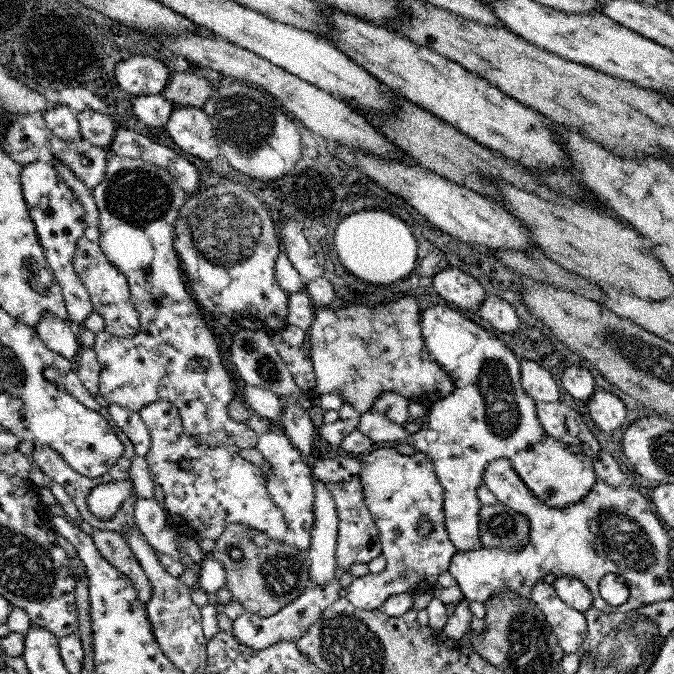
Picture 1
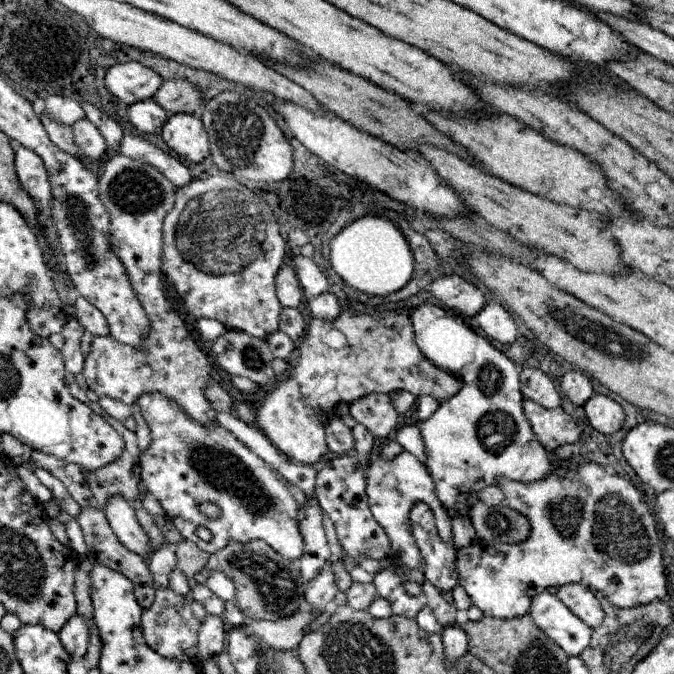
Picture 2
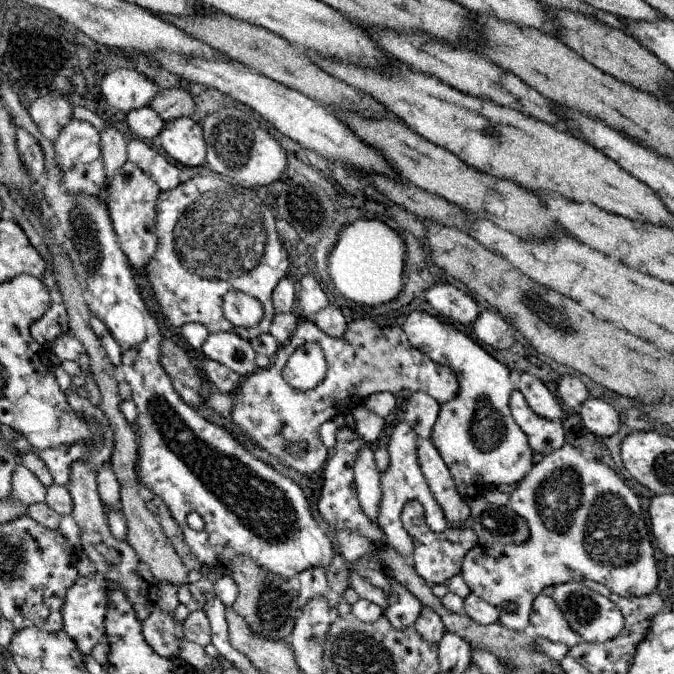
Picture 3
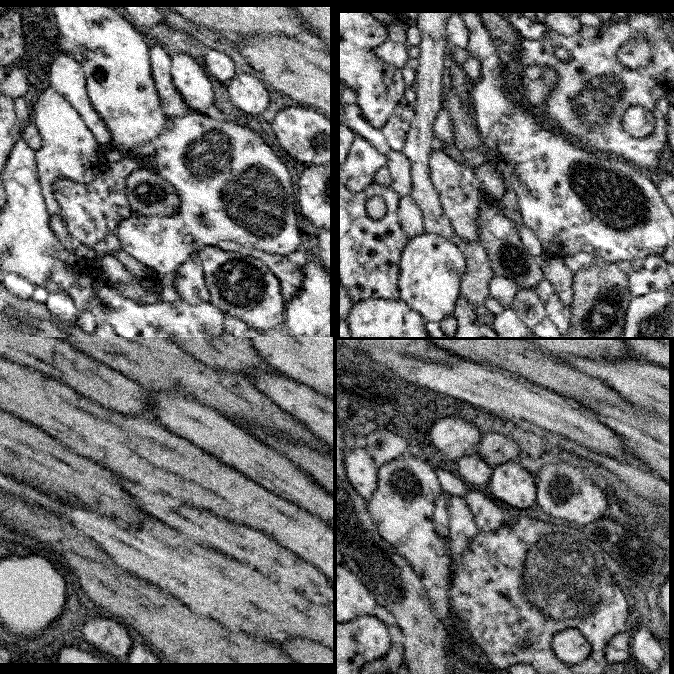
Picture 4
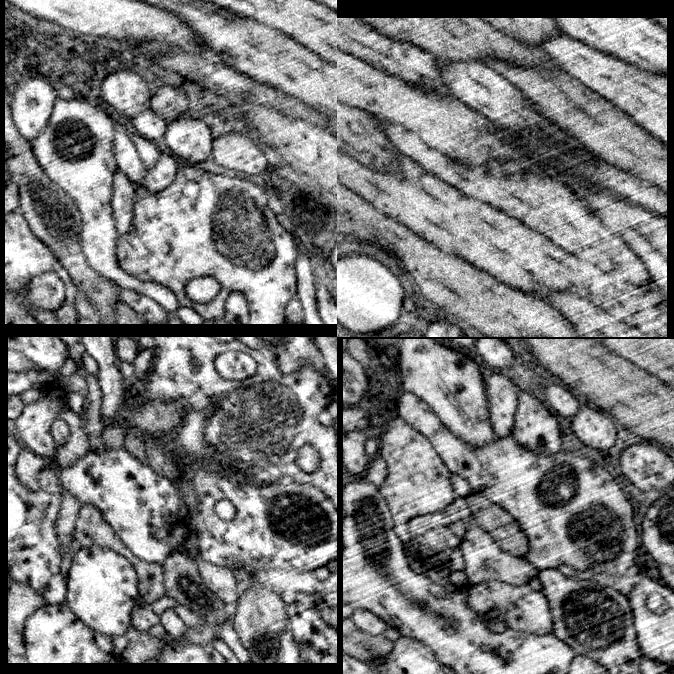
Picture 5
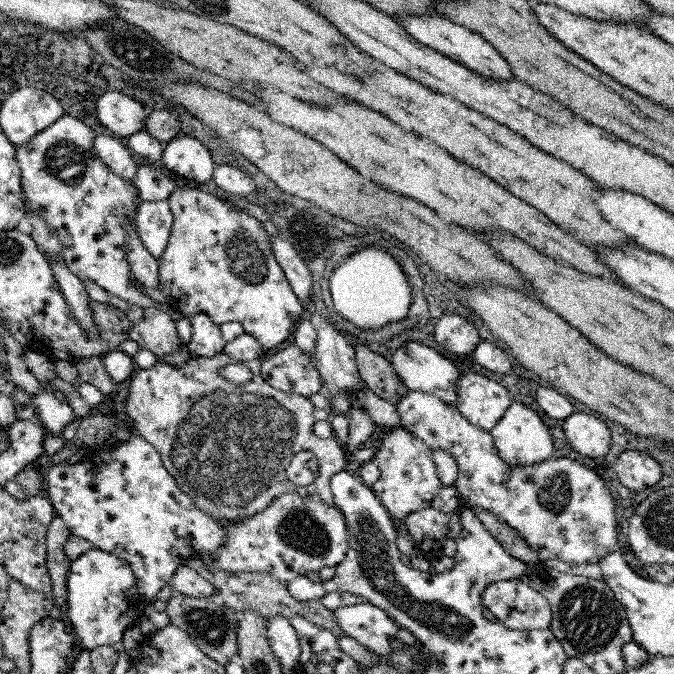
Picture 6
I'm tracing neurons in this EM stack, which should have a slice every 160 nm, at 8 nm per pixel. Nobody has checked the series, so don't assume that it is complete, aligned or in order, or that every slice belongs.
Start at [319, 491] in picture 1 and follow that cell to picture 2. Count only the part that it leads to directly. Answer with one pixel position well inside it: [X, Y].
[322, 590]

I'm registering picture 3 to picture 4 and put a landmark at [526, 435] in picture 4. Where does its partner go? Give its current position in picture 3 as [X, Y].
[195, 96]

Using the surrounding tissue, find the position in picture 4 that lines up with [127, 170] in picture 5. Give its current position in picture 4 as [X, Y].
[454, 523]

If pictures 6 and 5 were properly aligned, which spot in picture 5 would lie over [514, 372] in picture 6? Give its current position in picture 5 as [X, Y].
[519, 373]

